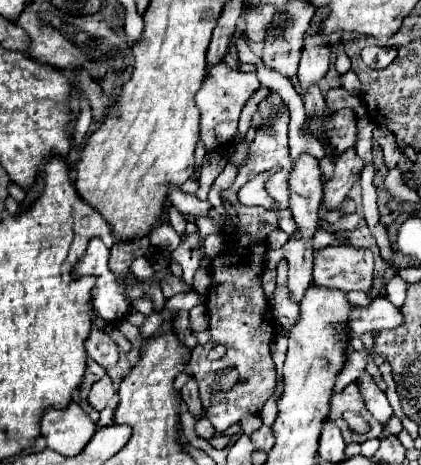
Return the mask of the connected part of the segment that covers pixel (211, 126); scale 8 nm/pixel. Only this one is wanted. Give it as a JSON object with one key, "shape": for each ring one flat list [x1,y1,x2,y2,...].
{"shape":[[224,62,214,66,206,76,202,88,196,94,196,106,200,110,200,142,206,152,226,152,234,138,238,136,238,116,246,100,254,90,260,88,260,82,254,72,240,72,228,68]]}

